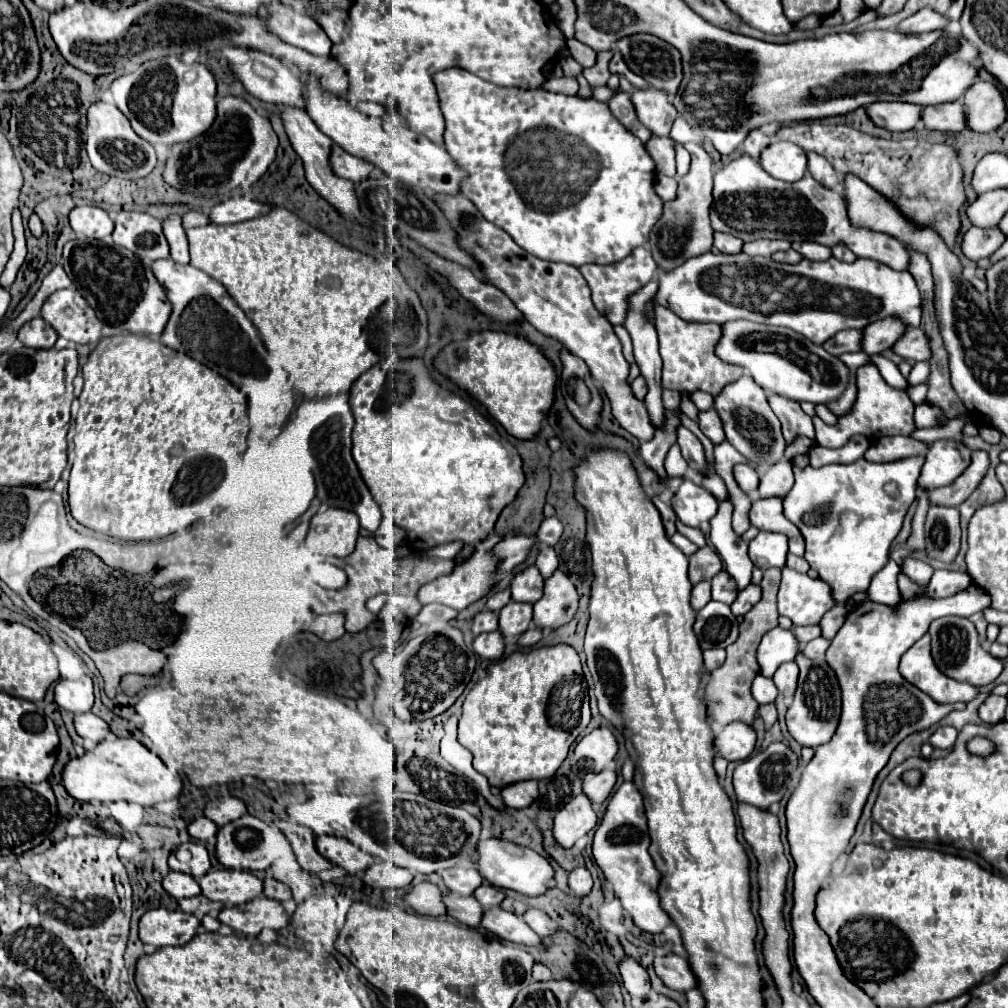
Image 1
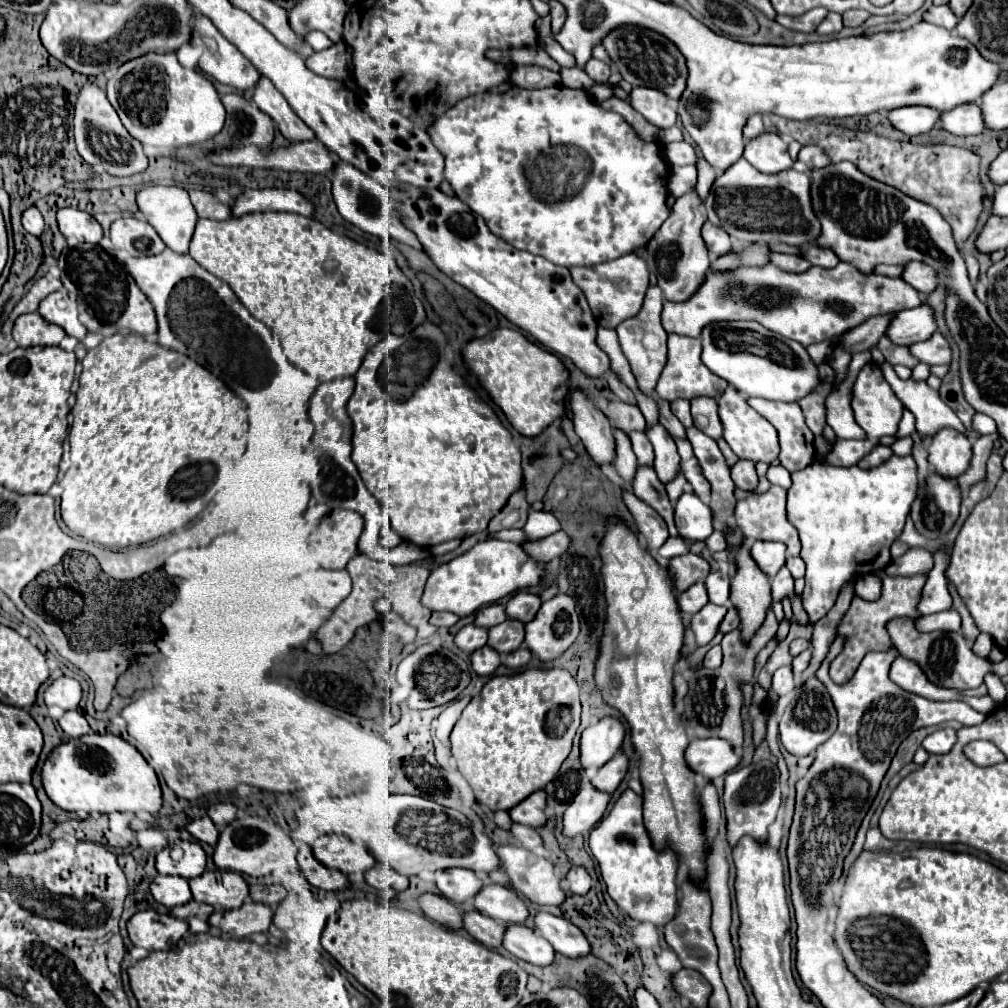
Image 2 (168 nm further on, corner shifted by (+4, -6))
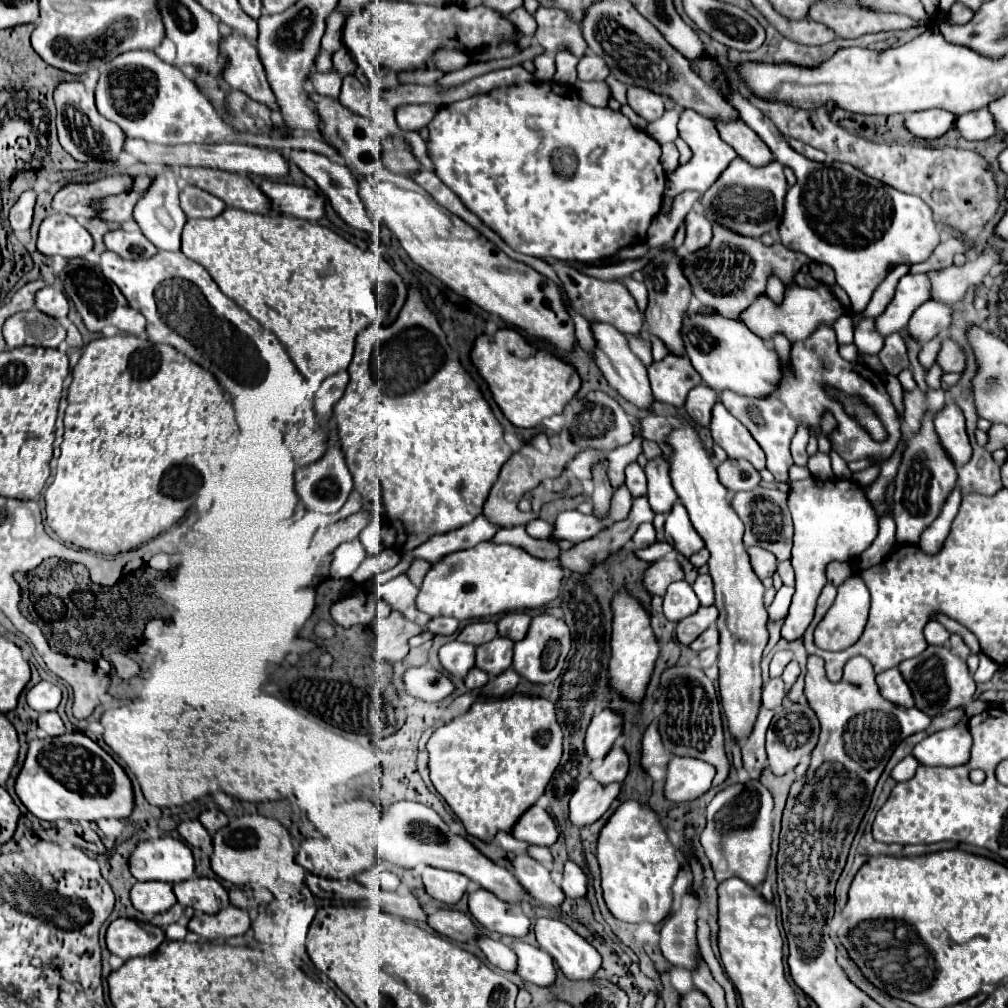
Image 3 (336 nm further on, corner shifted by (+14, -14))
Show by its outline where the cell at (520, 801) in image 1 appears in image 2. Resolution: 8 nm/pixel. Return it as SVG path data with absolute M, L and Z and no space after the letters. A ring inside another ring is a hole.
M536 790L528 798L524 798L520 804L516 804L512 810L508 810L508 814L514 822L536 828L536 826L542 826L546 822L544 808L546 808L546 792Z

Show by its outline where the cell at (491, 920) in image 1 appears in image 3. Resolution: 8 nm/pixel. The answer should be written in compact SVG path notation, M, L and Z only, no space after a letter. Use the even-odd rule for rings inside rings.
M516 940L512 944L518 956L518 976L536 984L536 986L550 986L556 980L556 968L552 958L538 946L530 946L526 942Z

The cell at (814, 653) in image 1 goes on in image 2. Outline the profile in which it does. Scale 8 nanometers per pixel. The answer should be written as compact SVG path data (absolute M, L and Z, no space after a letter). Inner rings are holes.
M804 650L802 654L798 654L798 656L794 658L794 662L792 662L792 670L794 670L796 676L800 676L800 674L808 668L810 658L812 658L812 650Z

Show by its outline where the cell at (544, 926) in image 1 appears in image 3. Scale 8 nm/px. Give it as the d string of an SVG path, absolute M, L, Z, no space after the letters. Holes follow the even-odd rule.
M538 918L536 926L538 944L554 958L558 968L570 980L590 980L598 972L602 958L598 950L570 930L564 922L554 918Z

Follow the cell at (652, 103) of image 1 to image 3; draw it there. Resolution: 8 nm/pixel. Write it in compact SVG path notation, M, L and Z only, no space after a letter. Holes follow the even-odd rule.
M628 86L628 104L634 108L636 114L646 118L648 122L658 120L664 114L664 96L658 96L648 88Z

